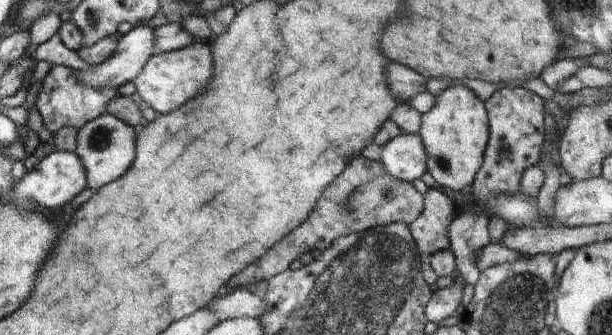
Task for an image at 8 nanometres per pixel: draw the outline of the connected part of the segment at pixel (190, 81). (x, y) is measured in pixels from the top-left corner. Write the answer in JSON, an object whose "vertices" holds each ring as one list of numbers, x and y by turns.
{"vertices":[[194,42,180,50,156,52,132,82,140,98,156,113,163,115,180,108,184,102,198,96,208,84,208,74,212,78,212,70,212,48]]}

